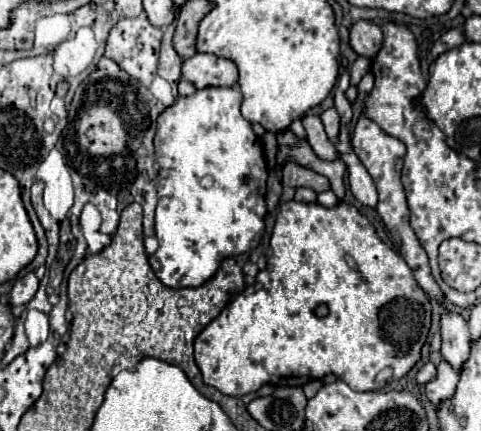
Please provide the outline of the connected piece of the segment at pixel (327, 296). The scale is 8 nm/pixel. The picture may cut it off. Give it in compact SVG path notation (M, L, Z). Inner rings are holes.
M288 200L288 202L284 202L280 206L280 214L276 218L274 232L272 232L272 238L270 238L270 248L272 248L272 256L268 258L266 268L258 272L256 282L252 286L248 286L244 292L240 292L220 312L220 316L214 318L194 340L194 358L196 358L196 364L198 364L200 372L202 372L204 382L208 386L218 388L226 396L244 396L244 394L256 392L264 384L272 384L272 386L304 386L310 380L320 380L320 378L324 378L328 374L334 374L340 380L344 380L352 390L368 392L368 390L380 390L386 384L386 382L378 382L376 380L376 376L380 374L382 368L386 368L386 366L392 368L392 380L400 380L402 376L406 376L414 368L414 364L420 360L420 352L422 352L422 346L424 346L428 330L430 330L430 320L432 320L430 300L428 300L426 292L418 286L418 282L416 282L412 270L408 268L408 264L404 262L404 258L378 238L374 226L368 222L366 216L362 216L358 212L356 206L340 202L334 208L326 208L326 206L316 204L316 202L314 204L304 204L304 202ZM392 302L394 302L394 320L380 320L380 310L386 304L392 304ZM320 304L328 306L328 314L324 318L316 316L316 308Z

